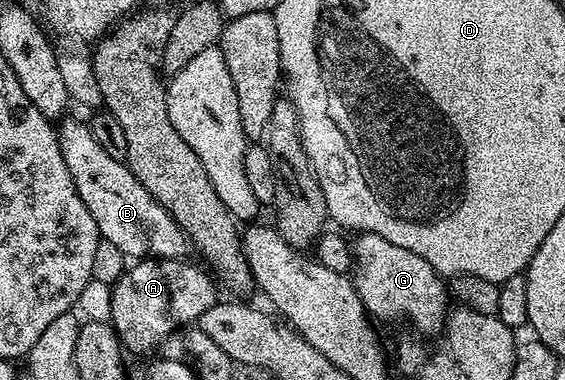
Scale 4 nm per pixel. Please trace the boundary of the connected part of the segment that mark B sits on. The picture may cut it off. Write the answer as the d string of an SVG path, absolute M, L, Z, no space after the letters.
M70 117L60 120L57 125L61 159L65 159L65 167L69 167L81 203L89 207L89 215L93 215L93 223L97 223L100 238L113 243L113 247L117 247L127 259L186 258L193 246L173 215L169 215L169 211L165 211L165 207L141 187L126 163L112 159L97 144L86 120Z

